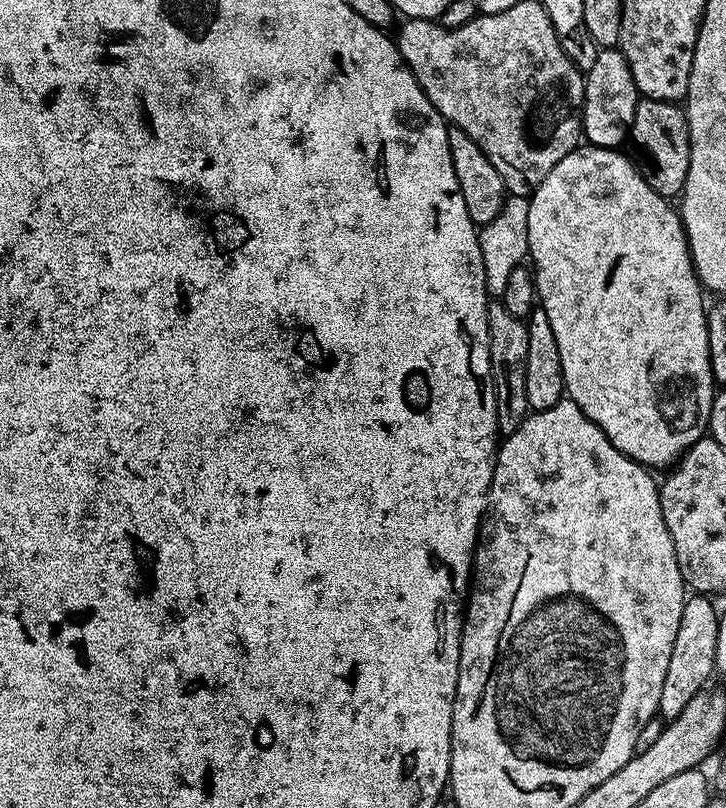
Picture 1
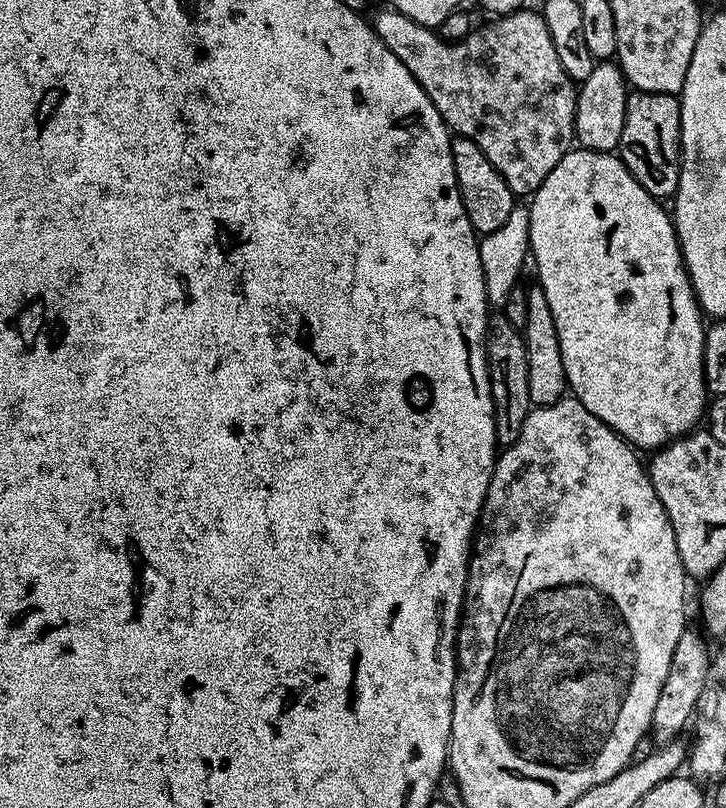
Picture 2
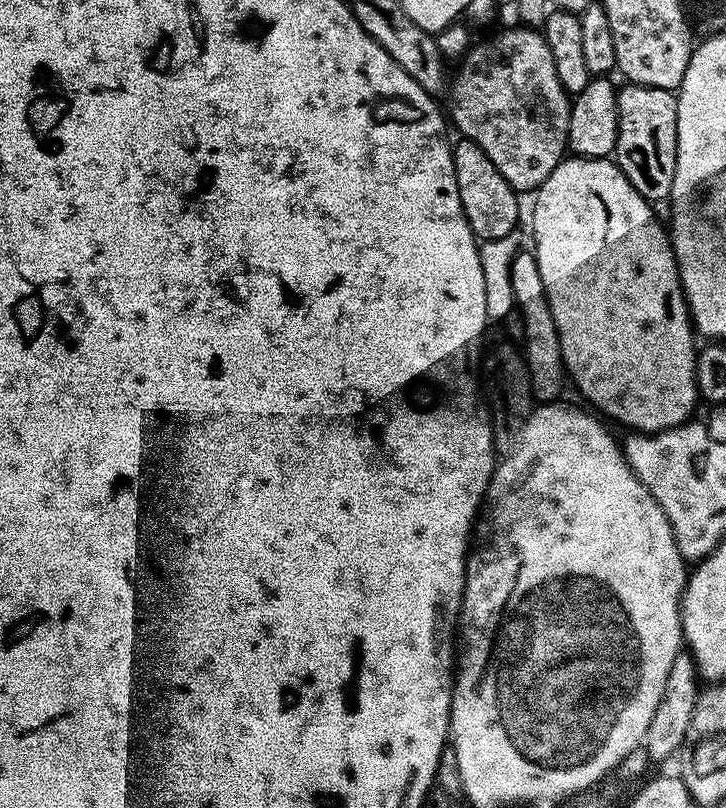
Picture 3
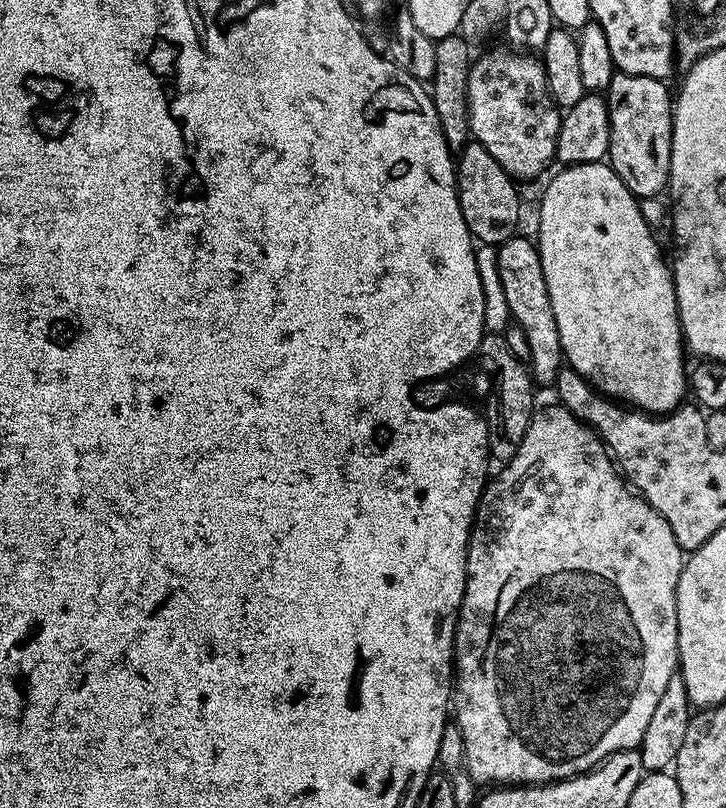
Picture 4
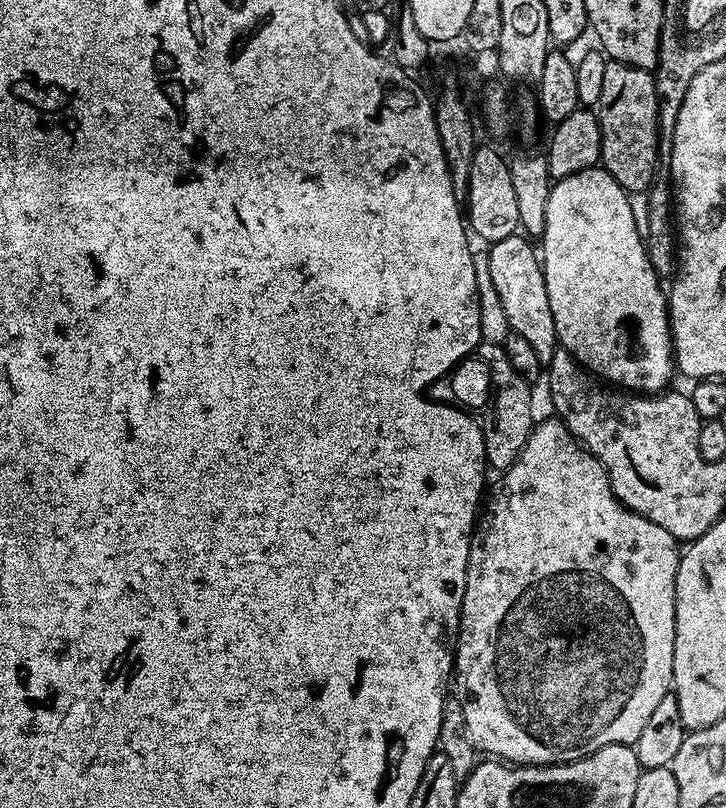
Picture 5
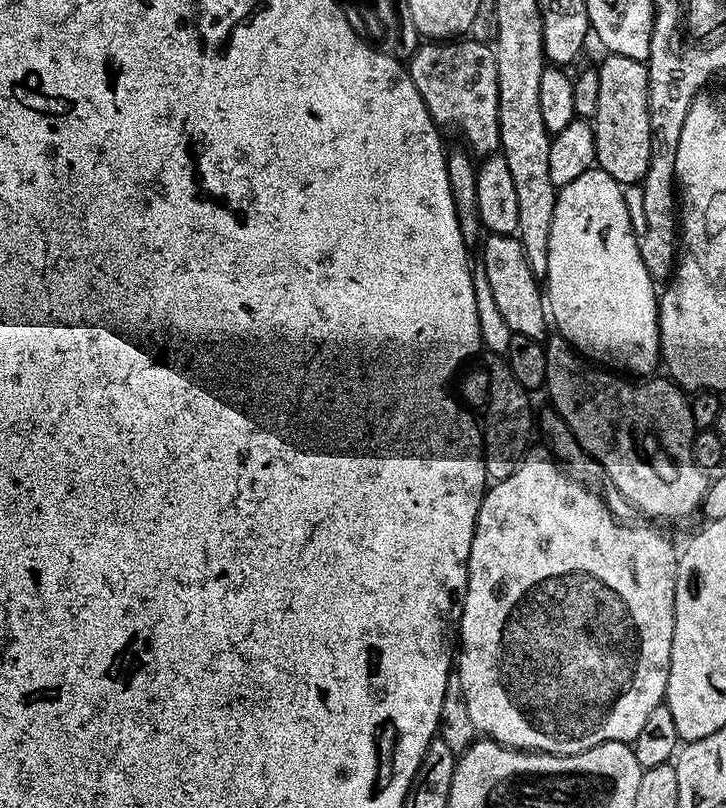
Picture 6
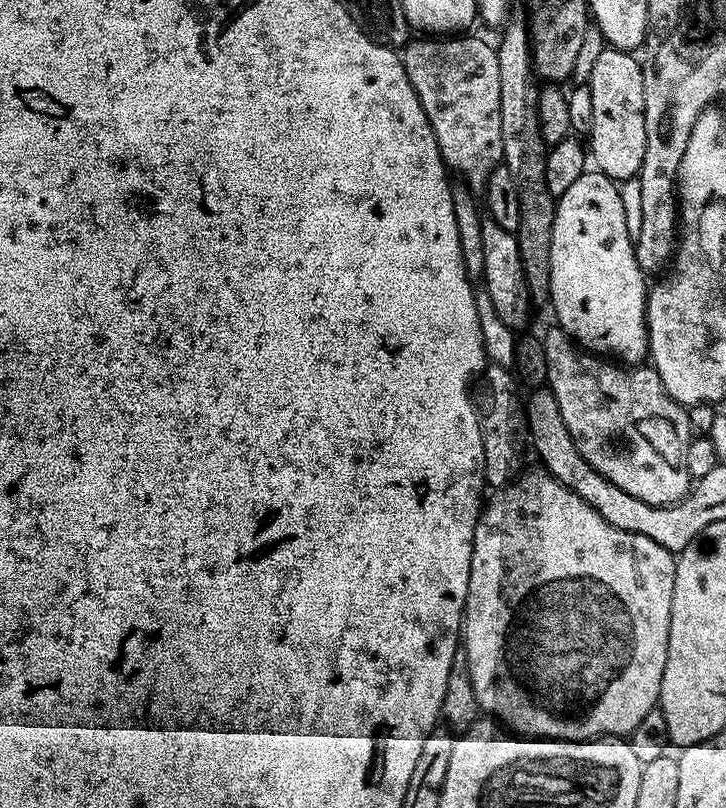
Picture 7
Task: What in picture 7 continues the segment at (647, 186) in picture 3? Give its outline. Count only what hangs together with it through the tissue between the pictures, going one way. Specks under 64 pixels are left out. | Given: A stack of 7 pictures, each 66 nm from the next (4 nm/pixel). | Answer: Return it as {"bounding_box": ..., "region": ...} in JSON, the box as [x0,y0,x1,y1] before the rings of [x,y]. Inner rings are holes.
{"bounding_box":[587,47,646,182],"region":[[[604,47],[595,59],[593,73],[590,74],[587,88],[590,98],[594,98],[594,126],[590,133],[590,160],[595,171],[606,174],[617,182],[630,180],[640,175],[642,158],[646,158],[646,94],[644,93],[643,63],[636,61],[637,57],[631,52],[623,52],[617,48]]]}

